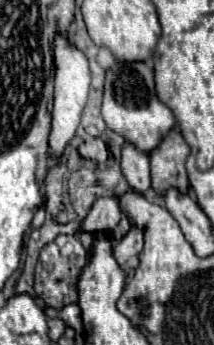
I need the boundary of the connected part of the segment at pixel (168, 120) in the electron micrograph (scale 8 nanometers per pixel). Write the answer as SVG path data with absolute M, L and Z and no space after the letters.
M116 62L116 66L106 72L102 118L110 130L118 132L126 142L146 154L156 150L176 124L172 110L162 104L154 92L154 76L146 62L130 62L124 66L122 62Z

